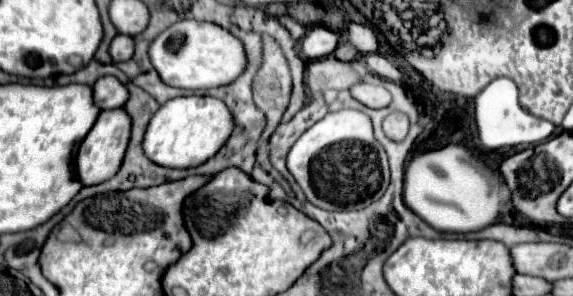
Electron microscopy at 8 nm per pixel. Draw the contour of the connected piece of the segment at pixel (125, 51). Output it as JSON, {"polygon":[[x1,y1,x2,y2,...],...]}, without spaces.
{"polygon":[[117,34,111,44,109,44,109,56,113,58,113,62,125,62,133,56,133,38,125,36,125,34]]}

